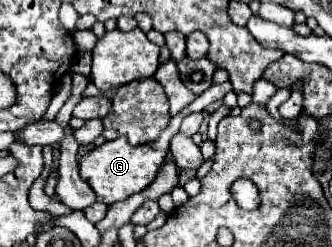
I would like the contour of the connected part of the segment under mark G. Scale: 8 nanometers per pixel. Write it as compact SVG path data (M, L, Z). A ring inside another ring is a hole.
M230 81L226 83L220 83L220 85L214 85L210 87L206 93L202 93L194 103L190 103L178 117L172 119L172 123L160 133L160 137L152 143L144 143L144 145L130 145L126 137L118 137L114 141L106 141L102 147L96 147L92 149L86 157L82 157L80 161L80 175L84 181L88 181L88 185L94 189L96 197L100 203L106 203L106 205L112 205L112 203L118 203L118 201L124 201L128 199L130 195L134 193L140 193L142 189L146 189L158 175L158 171L162 169L164 161L166 161L166 155L168 155L168 141L170 137L178 131L180 127L180 119L186 115L186 113L192 113L192 111L202 111L206 109L210 103L214 101L222 101L222 97L232 91L232 85Z

